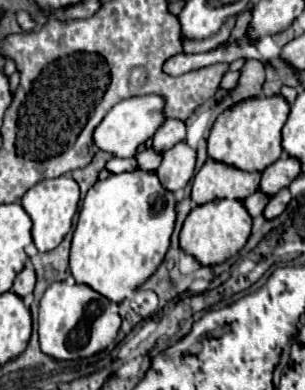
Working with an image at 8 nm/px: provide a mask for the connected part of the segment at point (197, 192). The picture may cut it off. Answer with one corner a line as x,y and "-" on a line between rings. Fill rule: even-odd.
207,159
199,173
193,177
191,199
197,205
215,199
237,199
243,201
247,195
259,191
261,173
247,173
219,161

